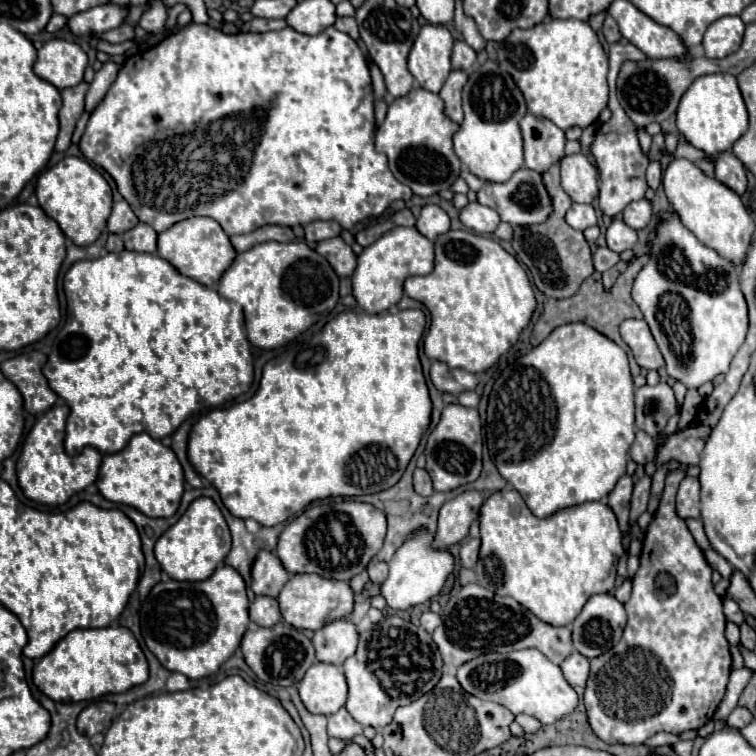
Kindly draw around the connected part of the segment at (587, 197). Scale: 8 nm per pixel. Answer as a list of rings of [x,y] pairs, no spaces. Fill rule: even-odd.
[[[583,153],[561,159],[561,187],[575,203],[591,203],[597,197],[597,173]]]

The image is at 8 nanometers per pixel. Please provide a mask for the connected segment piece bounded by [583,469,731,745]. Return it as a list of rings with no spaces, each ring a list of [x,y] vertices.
[[[677,469],[667,475],[661,503],[649,523],[639,557],[639,569],[633,583],[631,599],[625,603],[627,627],[621,641],[607,653],[591,659],[591,675],[585,689],[585,709],[591,731],[605,743],[641,745],[651,735],[667,731],[679,735],[689,729],[703,727],[717,711],[729,681],[731,651],[725,637],[725,615],[721,597],[713,591],[711,565],[689,533],[685,521],[675,511],[675,493],[685,479],[685,471]]]

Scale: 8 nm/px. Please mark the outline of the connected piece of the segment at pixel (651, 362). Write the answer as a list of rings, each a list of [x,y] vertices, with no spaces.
[[[637,319],[623,321],[621,323],[621,337],[629,345],[635,361],[643,369],[659,369],[665,365],[665,361],[657,349],[657,343],[653,341],[653,335],[649,333],[649,327],[645,325],[643,319],[641,321],[637,321]]]

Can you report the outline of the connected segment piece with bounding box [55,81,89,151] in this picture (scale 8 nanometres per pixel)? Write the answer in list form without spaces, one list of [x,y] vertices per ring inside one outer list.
[[[81,81],[75,87],[63,89],[61,97],[63,97],[63,107],[59,111],[59,121],[61,121],[61,131],[57,137],[57,151],[67,151],[67,147],[71,145],[71,135],[75,131],[75,123],[81,117],[81,113],[85,111],[85,93],[89,89],[89,83]]]

